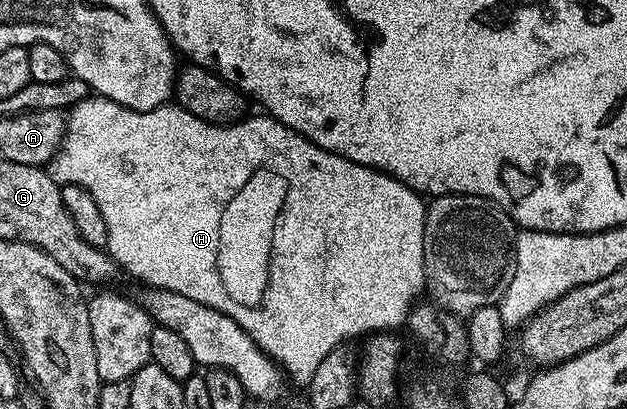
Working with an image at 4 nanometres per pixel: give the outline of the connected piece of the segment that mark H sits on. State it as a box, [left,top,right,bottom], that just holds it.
[50,96,426,388]

